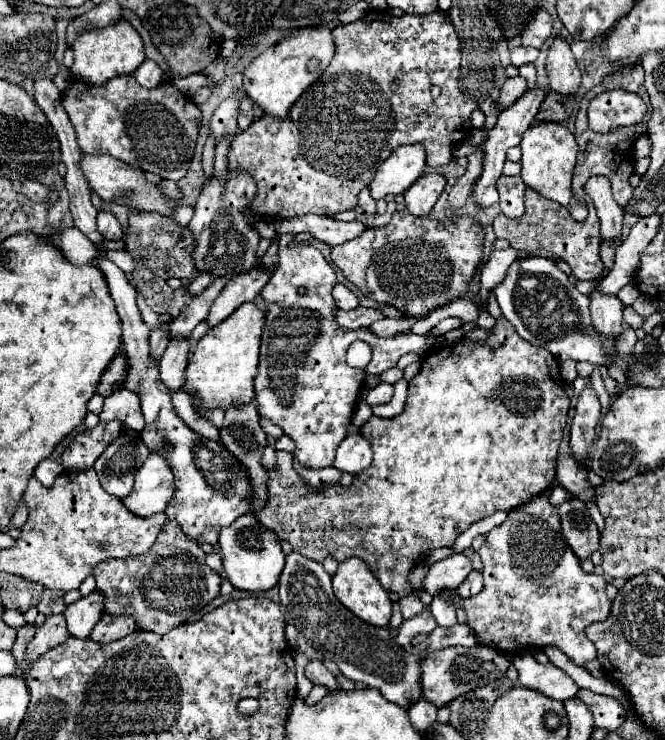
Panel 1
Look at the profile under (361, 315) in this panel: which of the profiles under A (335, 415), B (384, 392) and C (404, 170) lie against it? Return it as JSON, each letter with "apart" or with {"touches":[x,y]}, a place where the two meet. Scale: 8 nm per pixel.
{"A":{"touches":[345,328]},"B":"apart","C":"apart"}

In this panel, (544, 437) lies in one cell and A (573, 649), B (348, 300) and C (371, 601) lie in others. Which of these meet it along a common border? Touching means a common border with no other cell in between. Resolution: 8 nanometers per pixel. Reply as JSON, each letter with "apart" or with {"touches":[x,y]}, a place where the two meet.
{"A":{"touches":[523,502]},"B":"apart","C":{"touches":[368,568]}}

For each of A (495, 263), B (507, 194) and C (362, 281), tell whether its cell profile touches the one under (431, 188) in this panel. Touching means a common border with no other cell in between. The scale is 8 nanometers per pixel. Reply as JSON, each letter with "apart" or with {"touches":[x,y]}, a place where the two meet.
{"A":"apart","B":"apart","C":{"touches":[417,216]}}

